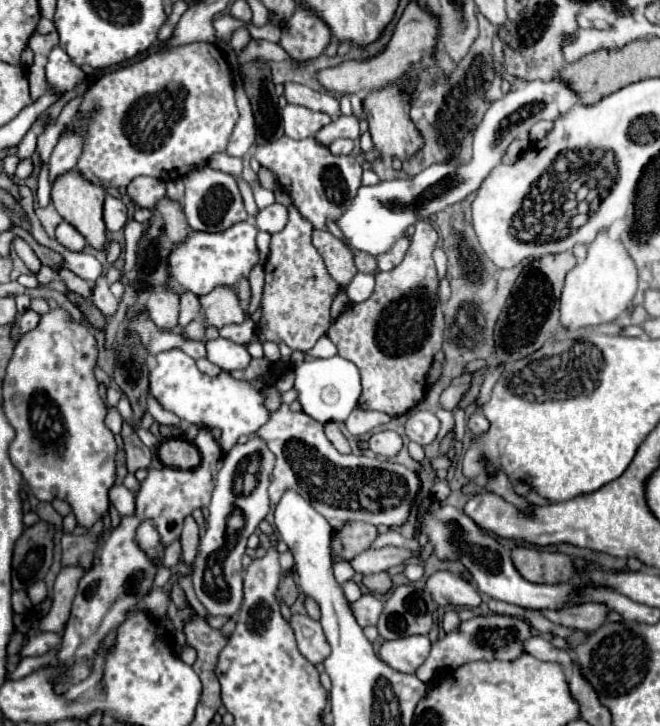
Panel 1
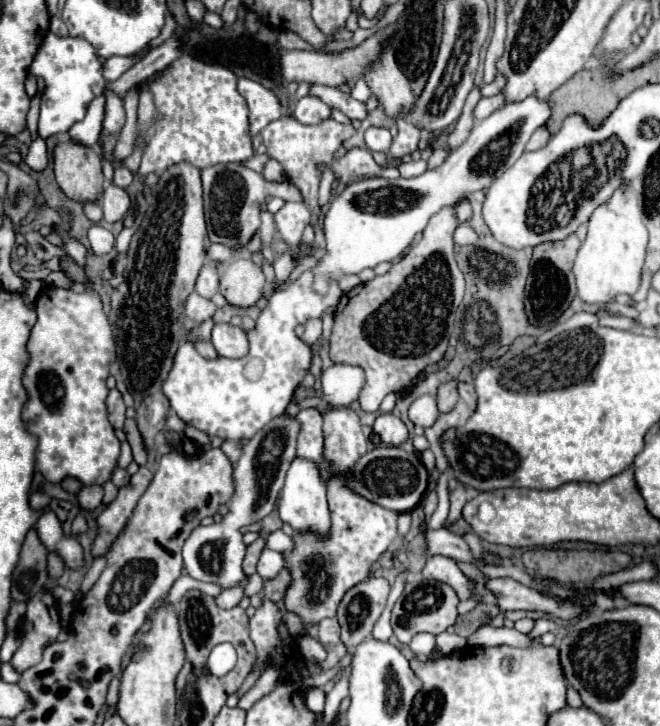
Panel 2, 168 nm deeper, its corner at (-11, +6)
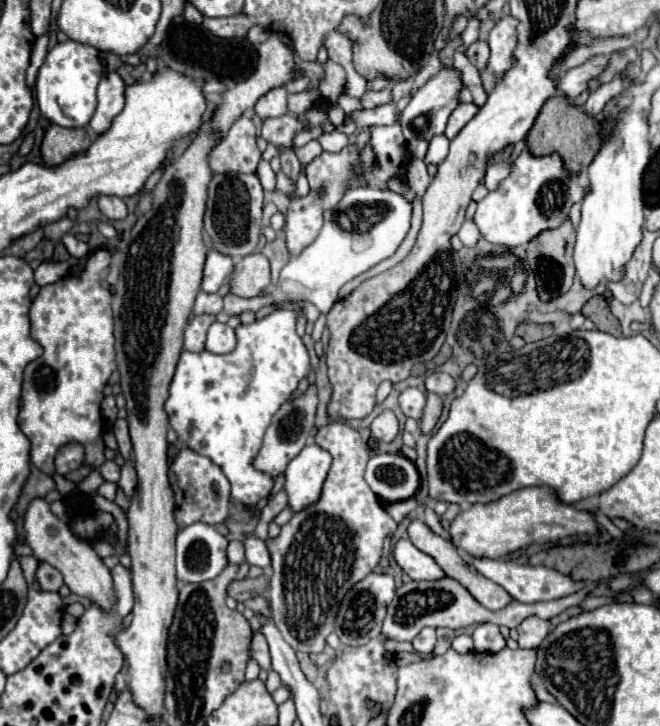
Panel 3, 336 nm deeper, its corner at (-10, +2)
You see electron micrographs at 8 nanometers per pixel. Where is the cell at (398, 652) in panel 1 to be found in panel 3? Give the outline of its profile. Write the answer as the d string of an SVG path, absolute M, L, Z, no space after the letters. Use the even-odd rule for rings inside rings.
M423 628L413 640L413 648L421 654L433 652L433 648L435 648L435 630L433 628Z

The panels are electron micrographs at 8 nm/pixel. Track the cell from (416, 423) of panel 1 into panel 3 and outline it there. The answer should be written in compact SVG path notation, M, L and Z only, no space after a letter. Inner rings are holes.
M407 388L399 396L399 406L403 414L417 422L423 418L423 404L425 404L425 394L417 388Z

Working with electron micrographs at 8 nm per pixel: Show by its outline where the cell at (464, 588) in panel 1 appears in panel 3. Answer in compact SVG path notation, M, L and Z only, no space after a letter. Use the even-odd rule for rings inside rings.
M401 538L395 544L393 556L395 556L397 564L403 568L403 572L409 574L411 580L441 580L445 576L445 572L439 568L439 564L435 564L435 560L431 560L431 556L427 556L425 552L415 548L415 544L411 544L409 538Z

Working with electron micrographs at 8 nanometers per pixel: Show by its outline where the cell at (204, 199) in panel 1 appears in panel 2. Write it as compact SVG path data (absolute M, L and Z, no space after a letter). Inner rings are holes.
M214 164L202 170L204 184L204 210L208 236L216 244L240 250L260 228L260 210L268 196L286 196L286 200L302 200L300 190L290 182L268 182L262 174L246 168L244 164Z

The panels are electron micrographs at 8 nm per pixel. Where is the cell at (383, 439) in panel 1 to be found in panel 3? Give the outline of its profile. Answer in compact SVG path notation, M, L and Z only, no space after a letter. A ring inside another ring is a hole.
M391 410L379 414L371 424L371 436L381 442L393 442L399 434L399 422Z

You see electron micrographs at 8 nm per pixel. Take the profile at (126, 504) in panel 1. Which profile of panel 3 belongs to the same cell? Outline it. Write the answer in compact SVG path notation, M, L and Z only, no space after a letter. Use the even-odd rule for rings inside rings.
M107 460L107 462L99 468L99 472L101 472L101 476L103 476L107 482L117 482L117 480L119 480L119 472L121 472L121 468L119 468L115 462Z

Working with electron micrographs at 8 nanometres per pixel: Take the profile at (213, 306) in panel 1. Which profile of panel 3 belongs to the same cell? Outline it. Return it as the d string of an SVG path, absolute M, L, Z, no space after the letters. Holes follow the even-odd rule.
M261 252L249 254L235 262L235 270L229 278L231 294L241 298L253 298L259 296L269 284L269 262Z

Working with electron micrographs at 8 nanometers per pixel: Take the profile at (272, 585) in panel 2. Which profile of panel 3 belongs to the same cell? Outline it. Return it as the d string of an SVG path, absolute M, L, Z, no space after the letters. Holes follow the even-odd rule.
M263 574L259 578L245 578L245 580L237 580L237 582L231 582L227 592L229 596L233 596L237 602L245 602L249 598L255 598L255 596L261 596L267 592L267 584L269 584L269 574Z

